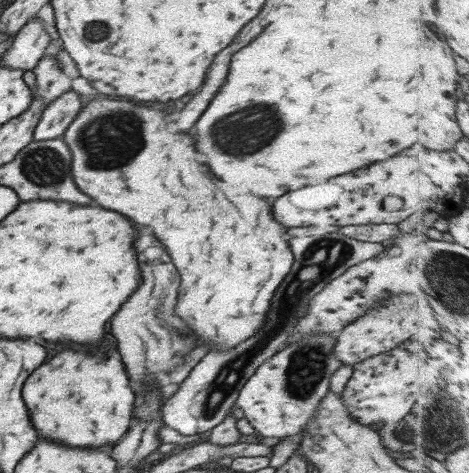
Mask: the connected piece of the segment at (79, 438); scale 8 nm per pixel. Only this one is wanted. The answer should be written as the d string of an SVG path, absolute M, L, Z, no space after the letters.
M65 349L57 353L35 369L23 385L23 401L31 411L38 441L55 439L59 445L111 455L123 433L132 425L135 414L137 393L129 388L129 380L119 352L110 357L105 357L99 349Z

